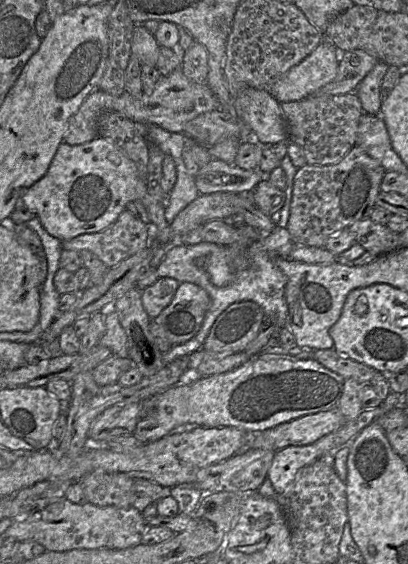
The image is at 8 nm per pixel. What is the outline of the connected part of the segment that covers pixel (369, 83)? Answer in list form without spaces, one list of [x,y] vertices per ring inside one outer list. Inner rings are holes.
[[[378,61],[374,68],[359,83],[357,87],[357,95],[362,103],[364,113],[381,115],[381,107],[383,103],[381,83],[388,68],[388,64]]]

